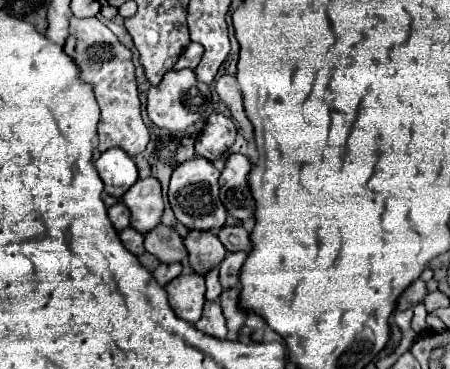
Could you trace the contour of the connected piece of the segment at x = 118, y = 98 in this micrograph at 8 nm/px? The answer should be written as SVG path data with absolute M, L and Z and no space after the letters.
M72 18L70 36L64 44L64 50L80 66L82 80L94 84L94 94L102 110L98 122L100 152L118 146L130 156L140 154L148 144L148 128L144 126L140 116L140 100L136 90L132 52L126 46L122 46L114 36L114 32L98 18L84 18L84 20Z

